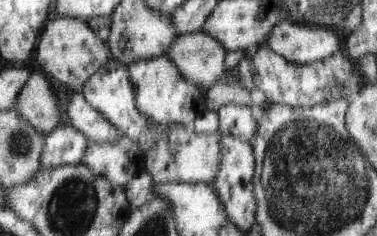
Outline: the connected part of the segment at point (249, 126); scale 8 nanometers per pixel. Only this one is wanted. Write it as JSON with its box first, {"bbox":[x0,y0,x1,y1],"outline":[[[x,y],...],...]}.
{"bbox":[216,103,259,141],"outline":[[[234,103],[220,107],[216,112],[219,118],[219,132],[221,135],[232,135],[243,141],[250,141],[256,137],[259,117],[253,108]]]}

